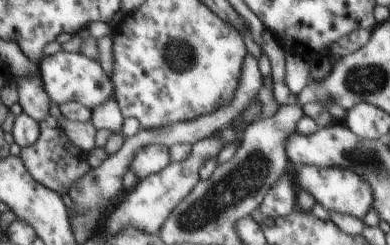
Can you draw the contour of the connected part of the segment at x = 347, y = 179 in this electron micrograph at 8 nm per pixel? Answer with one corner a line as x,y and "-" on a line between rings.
303,165
301,168
292,170
292,173
299,191
305,190
307,193
311,193
316,203
319,203
325,210
351,215
363,220
374,205
371,185
361,175
357,175
353,169

